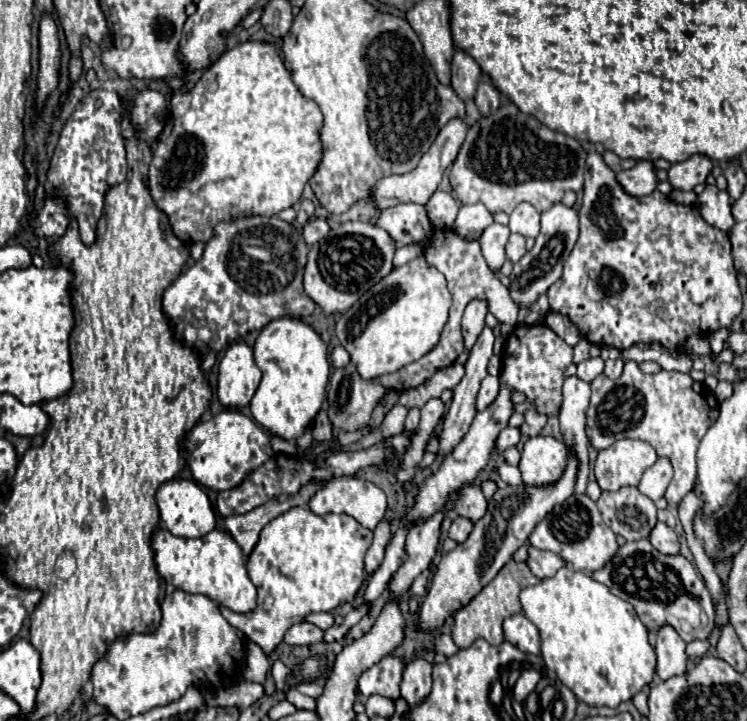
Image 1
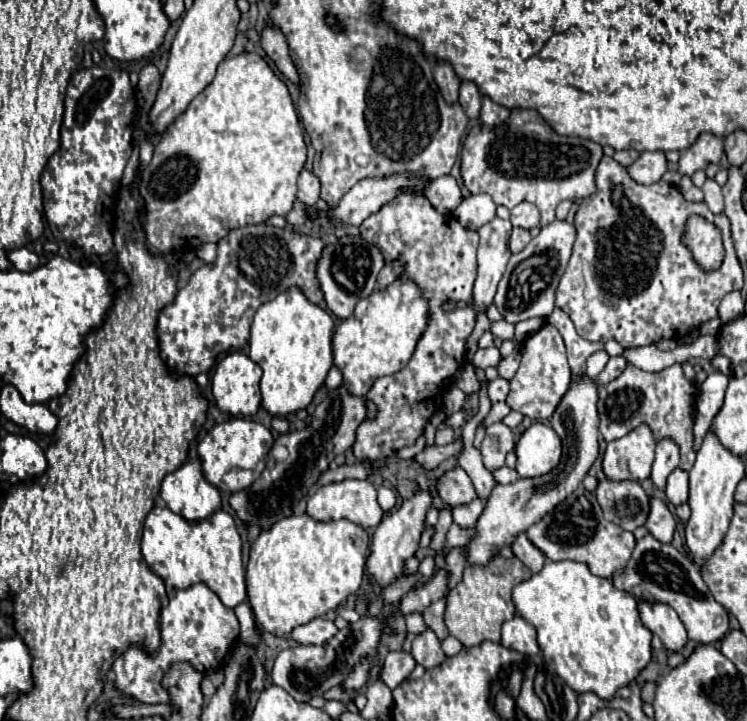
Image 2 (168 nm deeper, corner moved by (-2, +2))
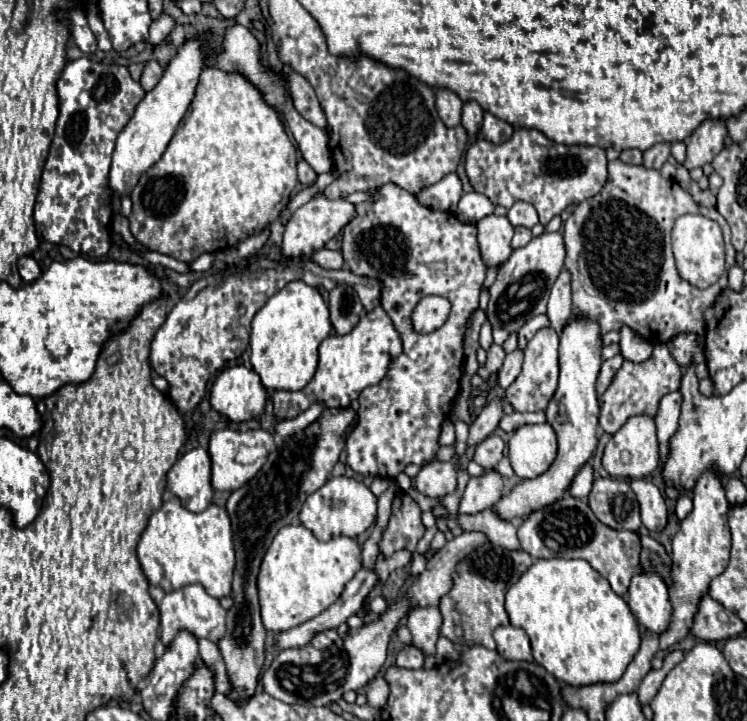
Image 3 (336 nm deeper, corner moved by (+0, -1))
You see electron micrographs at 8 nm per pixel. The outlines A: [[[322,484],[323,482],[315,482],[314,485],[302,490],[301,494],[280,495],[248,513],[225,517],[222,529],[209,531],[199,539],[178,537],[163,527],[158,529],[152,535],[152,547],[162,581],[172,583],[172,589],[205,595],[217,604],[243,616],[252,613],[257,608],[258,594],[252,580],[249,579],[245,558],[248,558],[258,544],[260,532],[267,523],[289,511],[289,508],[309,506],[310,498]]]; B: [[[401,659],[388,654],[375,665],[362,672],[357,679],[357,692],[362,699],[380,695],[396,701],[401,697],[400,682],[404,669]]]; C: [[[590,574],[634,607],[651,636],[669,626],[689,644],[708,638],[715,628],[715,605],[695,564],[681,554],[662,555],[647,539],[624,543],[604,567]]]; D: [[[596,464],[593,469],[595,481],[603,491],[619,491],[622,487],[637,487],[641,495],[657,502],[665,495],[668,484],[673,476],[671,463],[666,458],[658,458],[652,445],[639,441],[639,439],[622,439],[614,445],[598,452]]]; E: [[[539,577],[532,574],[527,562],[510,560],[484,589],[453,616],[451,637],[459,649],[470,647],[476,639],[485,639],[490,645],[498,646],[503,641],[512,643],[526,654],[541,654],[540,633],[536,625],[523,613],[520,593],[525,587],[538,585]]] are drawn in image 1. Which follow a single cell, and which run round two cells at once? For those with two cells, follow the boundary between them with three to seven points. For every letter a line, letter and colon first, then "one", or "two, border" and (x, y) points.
A: two, border (222, 529), (235, 541), (244, 558)
B: one
C: one
D: two, border (658, 458), (641, 475), (637, 486)
E: two, border (522, 612), (511, 614), (502, 622), (502, 632), (505, 640)

